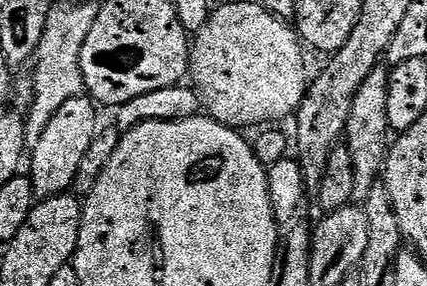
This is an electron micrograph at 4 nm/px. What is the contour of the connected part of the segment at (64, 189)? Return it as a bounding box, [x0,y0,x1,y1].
[28,97,98,199]

